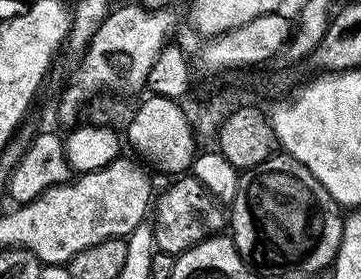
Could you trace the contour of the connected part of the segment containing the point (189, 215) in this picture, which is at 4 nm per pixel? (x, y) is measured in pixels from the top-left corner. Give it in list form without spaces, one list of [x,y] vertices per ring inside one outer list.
[[[182,175],[170,181],[171,185],[157,194],[152,205],[154,244],[157,252],[175,255],[196,247],[210,237],[217,237],[227,228],[228,213],[223,202],[218,201],[192,175]]]

